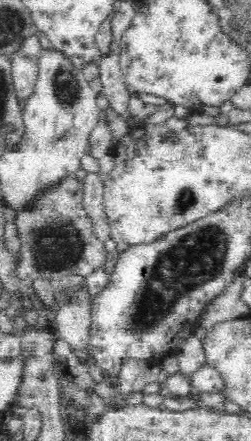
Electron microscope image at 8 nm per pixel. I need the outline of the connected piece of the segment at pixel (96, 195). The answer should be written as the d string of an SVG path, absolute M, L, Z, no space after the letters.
M86 174L82 178L82 202L93 223L95 235L106 242L110 239L110 225L103 205L103 181L99 174Z

